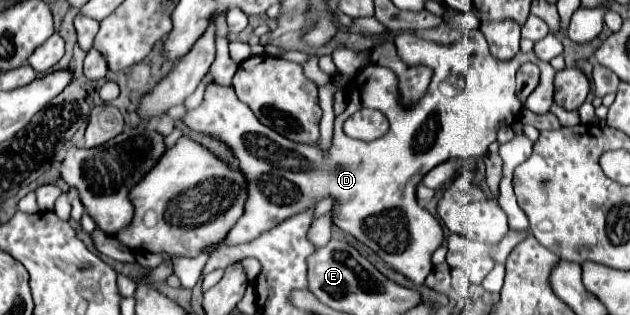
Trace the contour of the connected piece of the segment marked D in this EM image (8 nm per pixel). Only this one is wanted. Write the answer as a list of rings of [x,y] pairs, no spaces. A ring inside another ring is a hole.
[[[479,29],[465,33],[461,37],[461,41],[457,41],[453,45],[429,43],[429,41],[423,41],[415,35],[411,35],[411,33],[401,33],[399,37],[395,37],[393,43],[397,47],[401,61],[435,61],[435,65],[429,65],[433,69],[433,77],[431,77],[431,85],[429,85],[427,93],[421,97],[421,101],[415,107],[403,109],[399,105],[399,89],[397,89],[395,73],[391,69],[379,67],[379,65],[365,67],[359,75],[355,75],[347,83],[347,105],[349,107],[345,109],[345,113],[335,117],[333,143],[331,143],[329,153],[323,153],[319,149],[319,145],[301,145],[301,143],[293,143],[293,141],[281,137],[273,129],[259,123],[255,113],[235,97],[235,91],[231,87],[207,83],[203,103],[185,115],[185,127],[191,131],[211,135],[213,139],[225,143],[235,153],[235,157],[239,161],[239,171],[243,171],[243,177],[247,179],[247,203],[243,207],[243,215],[235,223],[235,227],[229,231],[227,239],[221,245],[247,243],[247,241],[255,239],[257,235],[261,235],[263,231],[275,227],[279,221],[285,221],[287,217],[311,207],[313,201],[321,201],[323,197],[331,195],[333,201],[337,201],[333,223],[339,229],[343,229],[345,233],[351,233],[355,239],[359,239],[361,243],[371,247],[379,255],[379,259],[383,259],[391,269],[395,269],[397,273],[407,277],[413,285],[423,285],[429,271],[433,269],[431,253],[443,243],[443,237],[445,237],[439,221],[415,203],[417,201],[415,199],[415,185],[421,183],[423,175],[427,171],[431,171],[433,167],[437,167],[439,163],[445,163],[449,159],[469,161],[469,159],[477,159],[481,155],[487,155],[487,147],[495,141],[499,127],[503,123],[511,123],[511,121],[519,119],[523,103],[515,95],[515,73],[527,61],[537,63],[541,69],[541,83],[525,101],[525,107],[529,111],[533,111],[533,113],[547,113],[549,111],[549,107],[553,105],[553,77],[555,77],[555,103],[567,111],[579,109],[589,93],[589,81],[577,67],[563,69],[555,75],[553,67],[549,63],[543,63],[541,59],[537,59],[535,53],[519,53],[509,61],[497,61],[495,57],[491,57],[487,41]],[[361,107],[373,107],[373,109],[381,111],[389,119],[389,125],[391,125],[389,133],[385,133],[383,137],[379,137],[375,141],[359,141],[359,139],[347,137],[343,133],[343,123],[349,115],[353,115]]]

